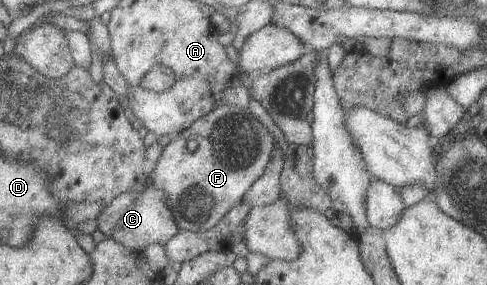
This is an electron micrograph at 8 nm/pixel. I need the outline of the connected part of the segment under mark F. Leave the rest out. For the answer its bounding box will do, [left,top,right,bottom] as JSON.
[151,104,273,232]

